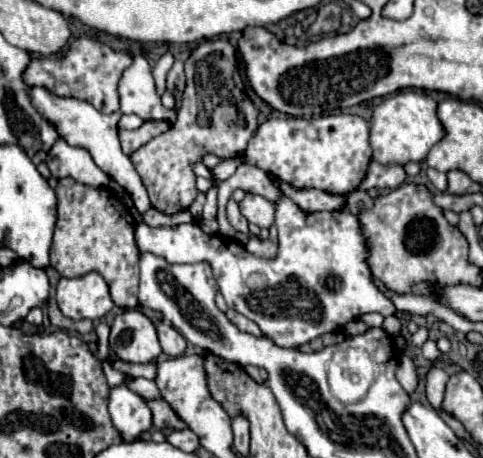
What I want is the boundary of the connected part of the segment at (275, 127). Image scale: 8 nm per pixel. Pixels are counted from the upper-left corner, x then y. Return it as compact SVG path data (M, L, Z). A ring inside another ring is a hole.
M338 114L328 126L328 116L320 118L270 118L252 136L242 160L296 188L318 188L330 194L346 194L360 186L372 160L368 124L360 116Z

